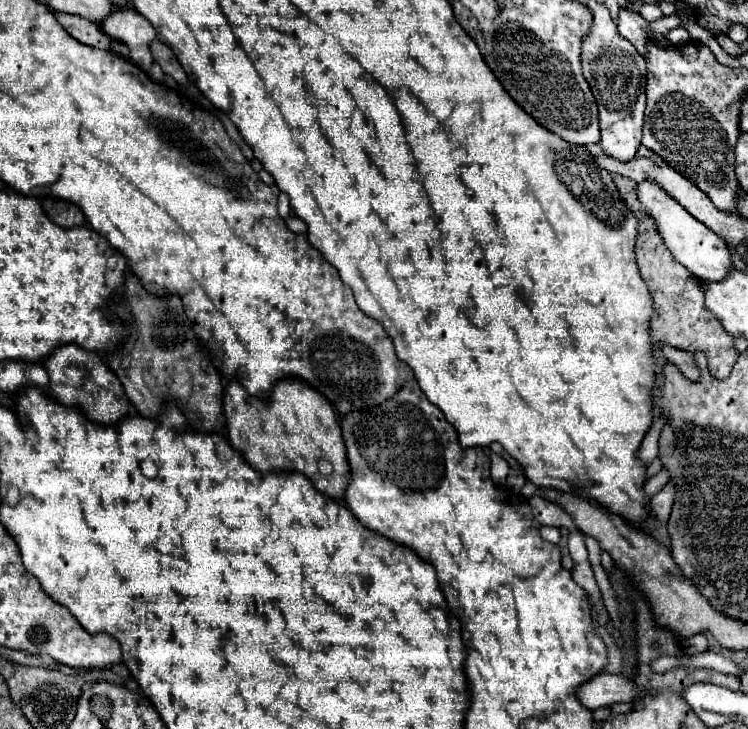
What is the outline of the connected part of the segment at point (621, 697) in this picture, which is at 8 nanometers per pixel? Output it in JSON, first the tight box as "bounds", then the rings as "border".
{"bounds":[576,674,642,710],"border":[[[596,674],[576,690],[578,700],[584,708],[596,710],[600,706],[610,706],[616,702],[630,702],[640,698],[642,692],[620,674]]]}

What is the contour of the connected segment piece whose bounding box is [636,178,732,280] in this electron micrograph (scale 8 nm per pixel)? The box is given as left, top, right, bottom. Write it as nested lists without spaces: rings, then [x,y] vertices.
[[[646,178],[646,180],[638,182],[636,196],[642,202],[642,206],[646,208],[646,214],[654,220],[658,234],[662,236],[666,248],[672,252],[676,262],[680,262],[694,276],[704,278],[704,280],[722,280],[728,274],[732,264],[730,264],[730,254],[728,254],[730,250],[728,250],[726,242],[718,234],[708,230],[702,222],[698,222],[690,212],[686,212],[670,194],[666,194],[658,186],[656,180]]]

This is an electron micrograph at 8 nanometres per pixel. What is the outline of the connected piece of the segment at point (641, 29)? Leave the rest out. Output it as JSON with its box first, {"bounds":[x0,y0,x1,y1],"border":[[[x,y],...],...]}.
{"bounds":[618,8,648,56],"border":[[[620,8],[620,14],[618,14],[618,32],[636,46],[640,56],[646,54],[648,22],[638,12],[628,10],[628,8]]]}

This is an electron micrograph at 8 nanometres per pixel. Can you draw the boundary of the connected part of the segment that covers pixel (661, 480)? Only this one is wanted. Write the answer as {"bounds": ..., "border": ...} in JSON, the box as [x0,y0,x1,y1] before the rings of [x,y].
{"bounds":[644,470,668,496],"border":[[[660,470],[656,476],[652,476],[652,478],[644,484],[644,492],[646,492],[646,496],[654,496],[654,494],[658,494],[666,484],[668,484],[666,470]]]}

